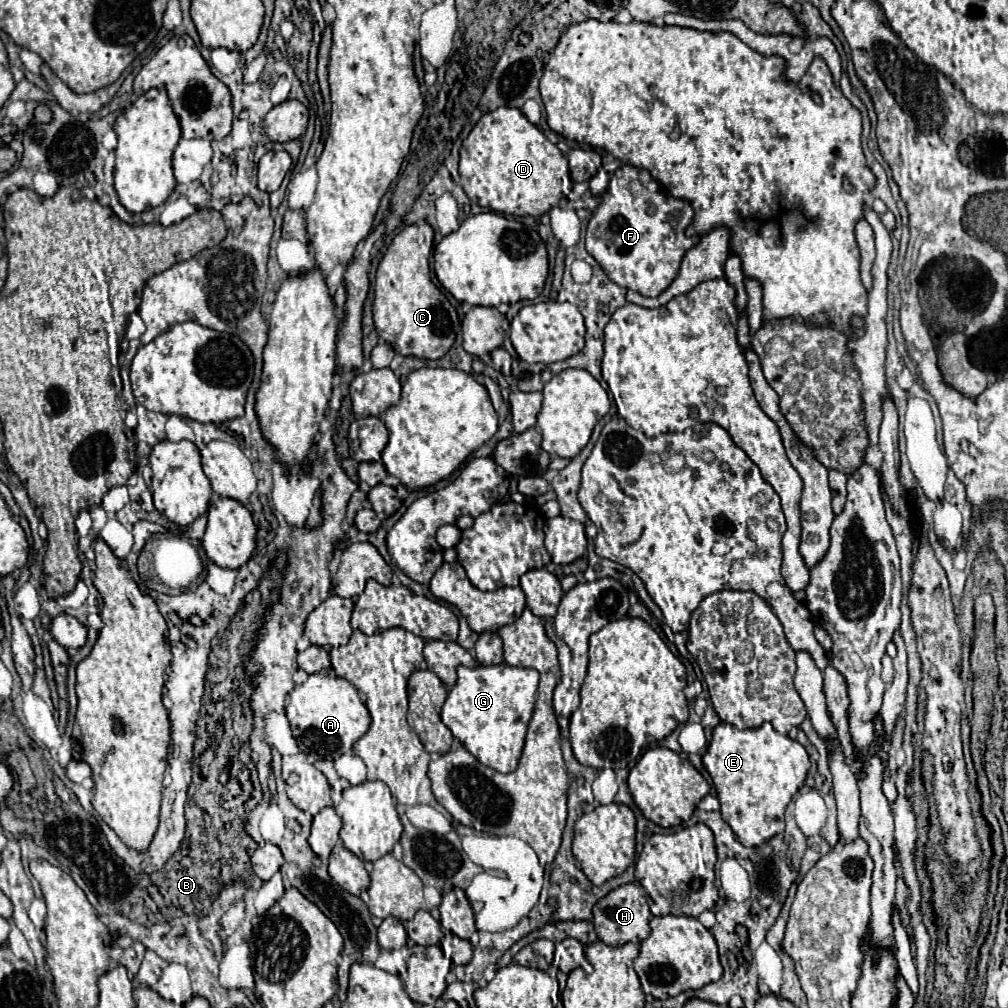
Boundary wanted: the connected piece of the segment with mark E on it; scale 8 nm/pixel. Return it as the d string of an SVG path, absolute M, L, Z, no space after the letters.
M719 723L703 753L703 765L717 789L723 819L745 847L757 847L783 833L783 813L791 797L805 783L809 755L799 741L777 733L771 723L753 729L737 729L731 723Z

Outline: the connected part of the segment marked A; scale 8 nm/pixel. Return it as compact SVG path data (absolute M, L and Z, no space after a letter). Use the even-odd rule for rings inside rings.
M313 673L305 683L295 685L285 713L299 749L307 755L319 757L331 757L335 751L349 753L353 743L367 733L371 723L369 711L365 703L361 703L355 685L341 677L329 677L323 673Z

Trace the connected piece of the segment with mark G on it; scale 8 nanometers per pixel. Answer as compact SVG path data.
M501 663L491 667L477 665L475 669L459 667L457 675L459 679L449 689L445 705L441 707L443 723L479 763L499 773L515 771L525 745L527 725L533 715L539 673L535 669Z

